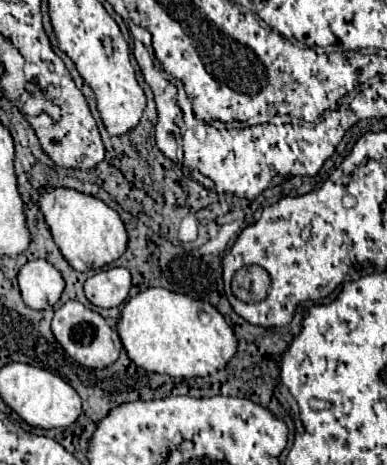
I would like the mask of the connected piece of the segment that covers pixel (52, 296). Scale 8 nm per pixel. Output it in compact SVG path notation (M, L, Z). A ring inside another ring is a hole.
M32 260L20 268L18 286L26 306L46 310L60 300L64 278L48 260Z

